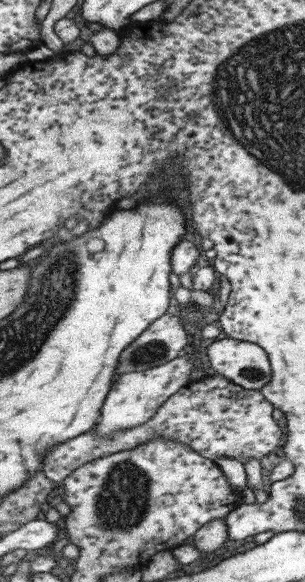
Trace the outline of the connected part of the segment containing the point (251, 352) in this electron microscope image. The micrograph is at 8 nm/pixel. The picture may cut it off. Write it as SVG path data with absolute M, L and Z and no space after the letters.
M223 337L205 350L209 366L247 390L259 390L270 382L272 370L265 351L251 342Z

